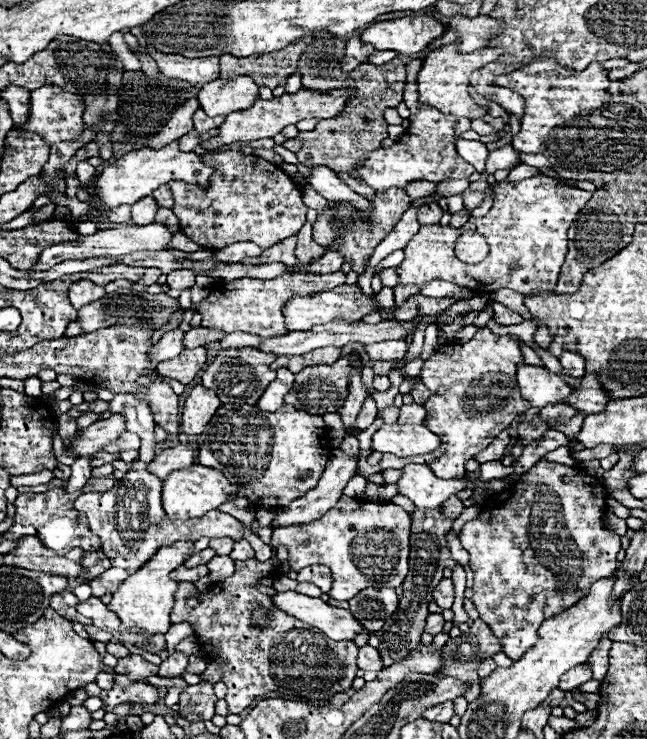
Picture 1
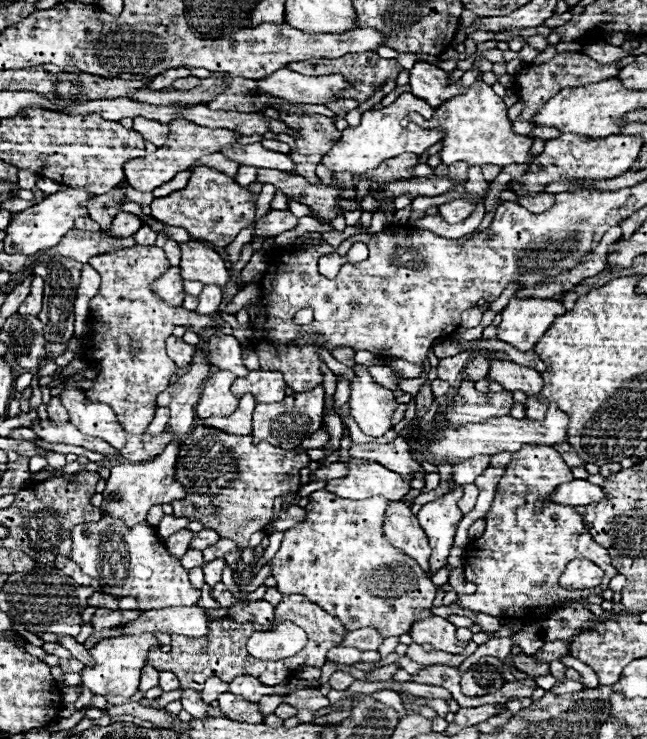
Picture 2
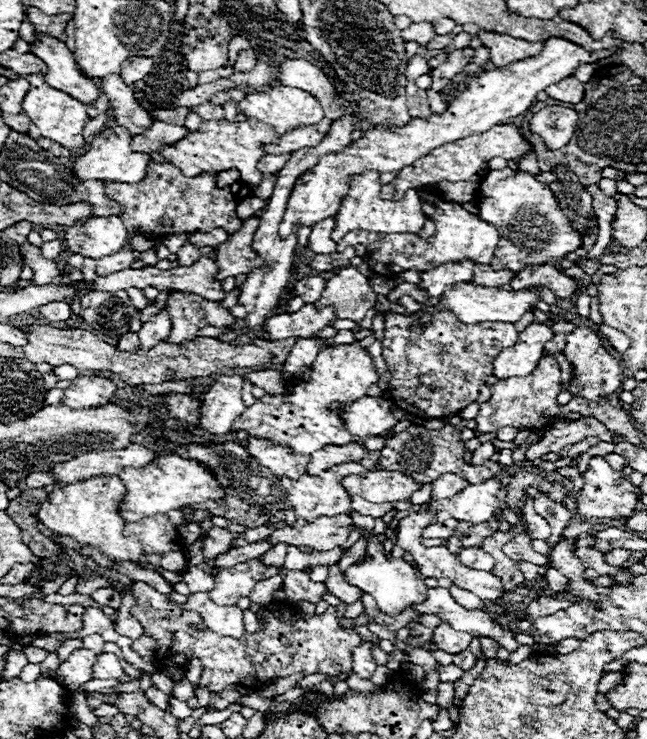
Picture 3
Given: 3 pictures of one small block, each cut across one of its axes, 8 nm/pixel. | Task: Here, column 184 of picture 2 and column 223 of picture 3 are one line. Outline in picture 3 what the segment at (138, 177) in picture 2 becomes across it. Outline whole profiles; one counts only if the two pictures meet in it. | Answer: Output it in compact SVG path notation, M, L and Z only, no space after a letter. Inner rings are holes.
M254 118L244 122L228 122L228 120L202 120L200 130L188 132L182 140L172 146L164 146L160 150L162 158L166 158L172 166L182 170L186 176L198 176L198 172L222 172L228 168L238 168L242 184L250 184L256 188L262 180L262 172L256 168L258 160L262 158L262 144L278 144L278 136L274 130Z

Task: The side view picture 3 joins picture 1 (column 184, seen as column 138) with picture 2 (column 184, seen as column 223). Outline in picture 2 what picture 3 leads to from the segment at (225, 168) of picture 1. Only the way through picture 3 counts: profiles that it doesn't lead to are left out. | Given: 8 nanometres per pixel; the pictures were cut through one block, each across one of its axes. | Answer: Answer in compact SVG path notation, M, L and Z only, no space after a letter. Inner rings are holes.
M198 166L190 172L188 186L164 196L164 198L154 198L150 204L150 216L162 224L168 226L180 226L190 232L194 240L208 242L212 246L228 246L236 234L250 226L256 216L256 198L248 188L240 186L234 178L208 168L208 166Z

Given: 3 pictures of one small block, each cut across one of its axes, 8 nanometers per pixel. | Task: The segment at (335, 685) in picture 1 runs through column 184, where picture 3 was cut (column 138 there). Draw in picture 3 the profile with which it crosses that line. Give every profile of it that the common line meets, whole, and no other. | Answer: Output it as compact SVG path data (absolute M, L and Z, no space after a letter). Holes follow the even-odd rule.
M136 582L132 590L136 596L136 606L130 614L142 624L144 634L156 638L158 642L154 652L154 660L158 662L156 668L180 668L198 658L202 662L202 680L198 680L198 684L210 692L220 692L232 684L260 688L270 680L296 672L326 676L352 672L350 652L362 644L362 638L354 630L342 630L338 626L338 612L334 606L320 616L314 614L310 618L302 618L284 600L274 600L262 608L262 620L258 620L258 630L254 634L244 632L242 640L230 640L214 634L206 626L202 630L190 630L192 624L204 624L202 618L172 604L164 594L148 584Z

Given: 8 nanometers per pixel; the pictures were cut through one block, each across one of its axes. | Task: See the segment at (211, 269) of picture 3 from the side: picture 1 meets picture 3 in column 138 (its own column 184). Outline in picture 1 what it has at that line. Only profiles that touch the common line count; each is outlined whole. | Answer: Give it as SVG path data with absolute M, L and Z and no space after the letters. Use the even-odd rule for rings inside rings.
M174 270L174 272L168 274L168 282L166 284L170 288L184 290L184 288L192 288L194 280L196 280L196 272L192 272L192 270Z

